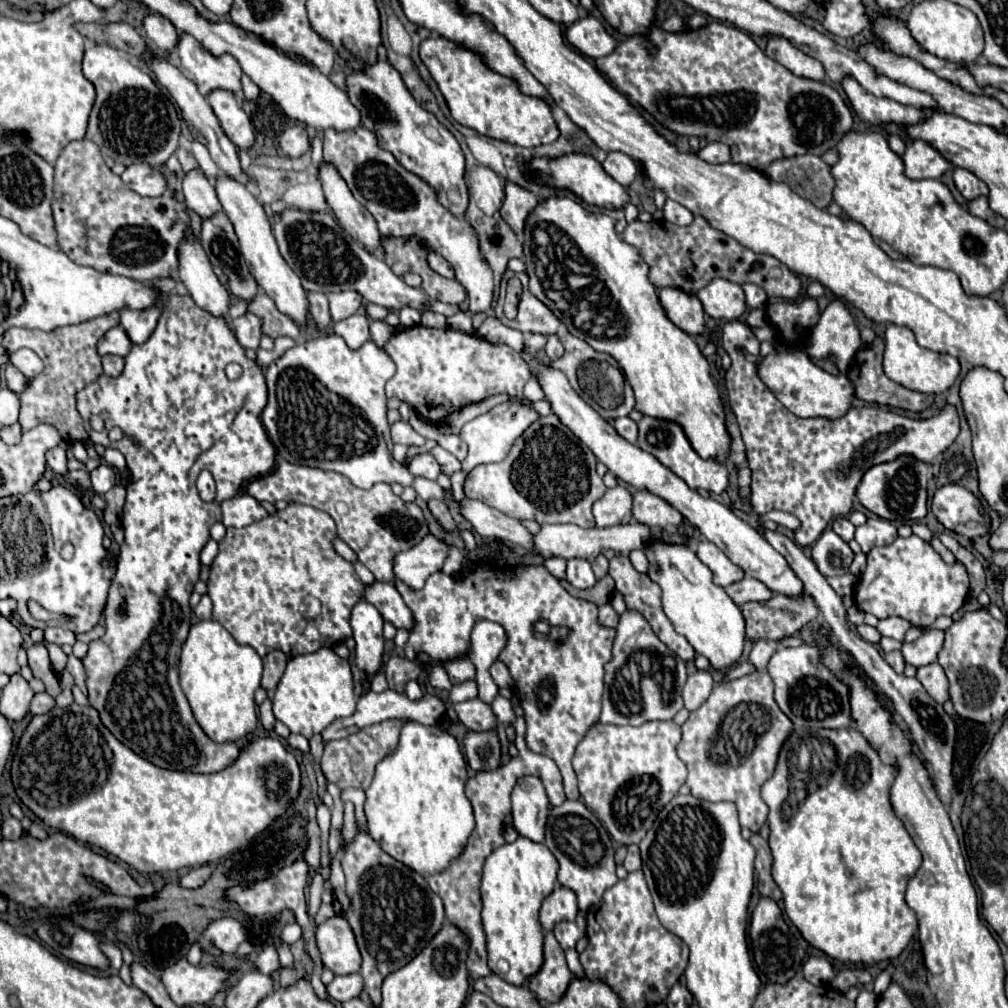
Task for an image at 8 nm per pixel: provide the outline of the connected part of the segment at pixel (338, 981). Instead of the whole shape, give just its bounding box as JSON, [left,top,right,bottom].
[326,973,364,1003]

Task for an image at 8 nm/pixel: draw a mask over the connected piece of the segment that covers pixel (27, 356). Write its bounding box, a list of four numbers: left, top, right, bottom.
[10,349,44,379]

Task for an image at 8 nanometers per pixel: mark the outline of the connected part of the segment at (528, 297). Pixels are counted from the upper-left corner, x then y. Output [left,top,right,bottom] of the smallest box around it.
[494,271,560,335]

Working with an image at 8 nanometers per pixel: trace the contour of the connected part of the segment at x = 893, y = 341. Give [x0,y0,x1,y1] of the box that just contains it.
[884,325,960,393]

